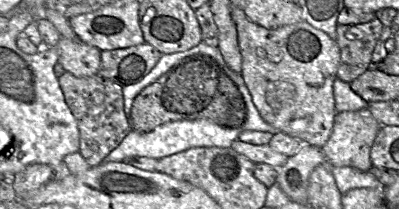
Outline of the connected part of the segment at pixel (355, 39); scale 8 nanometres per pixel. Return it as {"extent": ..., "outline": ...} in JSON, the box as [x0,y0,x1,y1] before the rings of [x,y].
{"extent":[336,18,383,83],"outline":[[[377,18],[357,25],[337,25],[336,42],[340,49],[337,78],[350,83],[368,69],[383,27]]]}

